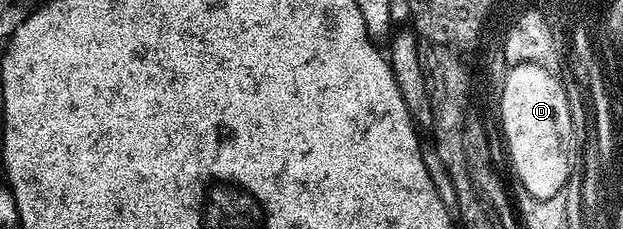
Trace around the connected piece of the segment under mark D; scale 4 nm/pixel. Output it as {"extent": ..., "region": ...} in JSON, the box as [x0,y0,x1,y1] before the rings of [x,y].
{"extent":[498,64,574,200],"region":[[[537,64],[511,68],[502,86],[498,124],[511,171],[520,179],[519,187],[525,188],[534,200],[552,199],[568,187],[574,165],[572,122],[566,90],[558,76]]]}

